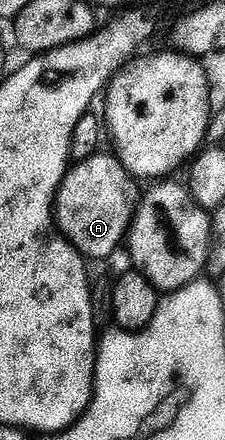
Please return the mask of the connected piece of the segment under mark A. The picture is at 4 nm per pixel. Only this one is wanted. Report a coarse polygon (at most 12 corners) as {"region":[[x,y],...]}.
{"region":[[118,157],[74,163],[58,229],[87,260],[124,245],[141,197]]}

